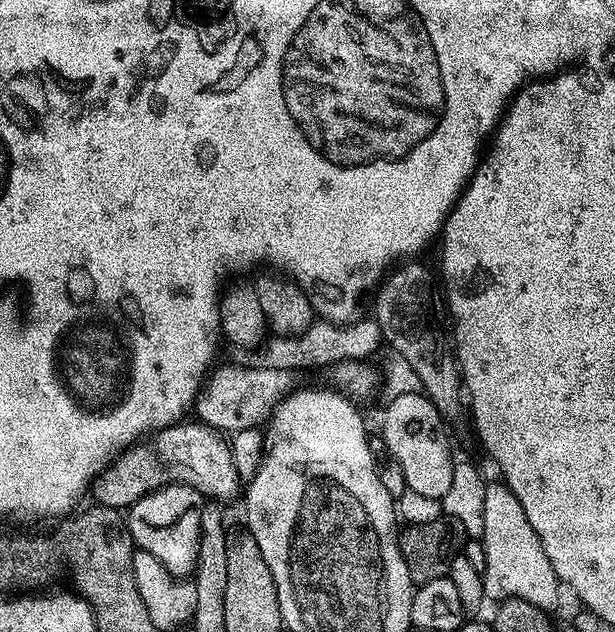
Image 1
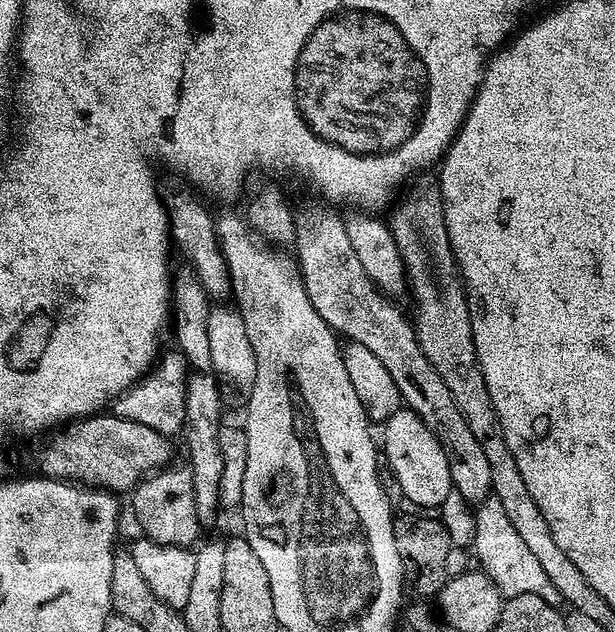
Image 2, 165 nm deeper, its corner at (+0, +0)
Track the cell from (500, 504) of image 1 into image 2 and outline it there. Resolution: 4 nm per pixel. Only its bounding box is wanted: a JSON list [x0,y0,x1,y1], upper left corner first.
[471,494,563,606]

